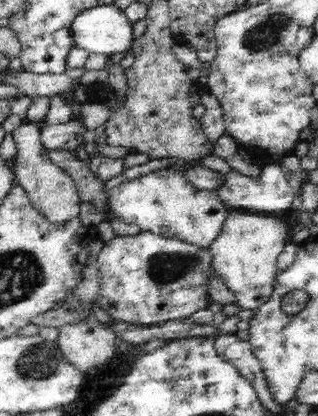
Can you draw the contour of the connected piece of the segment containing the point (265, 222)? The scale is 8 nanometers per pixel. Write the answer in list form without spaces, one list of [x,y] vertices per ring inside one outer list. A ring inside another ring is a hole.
[[[230,210],[219,234],[207,248],[212,256],[210,265],[213,273],[230,289],[231,303],[239,305],[242,310],[257,310],[269,300],[279,274],[277,258],[284,251],[289,238],[286,222],[259,212]]]

